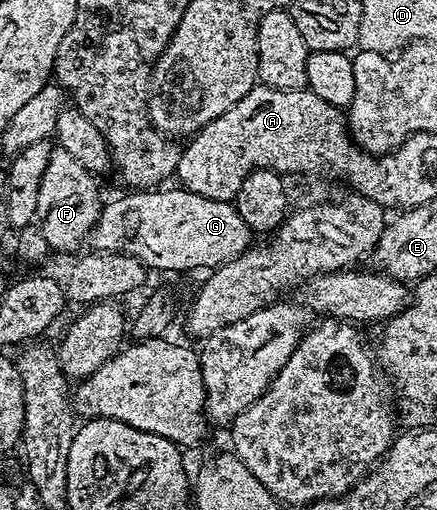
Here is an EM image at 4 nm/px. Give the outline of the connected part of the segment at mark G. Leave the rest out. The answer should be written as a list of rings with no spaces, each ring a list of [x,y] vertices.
[[[182,186],[167,189],[133,190],[110,203],[104,203],[91,233],[92,247],[96,251],[117,252],[134,257],[151,270],[181,272],[197,268],[212,270],[241,256],[252,245],[253,233],[230,201],[201,196]]]

